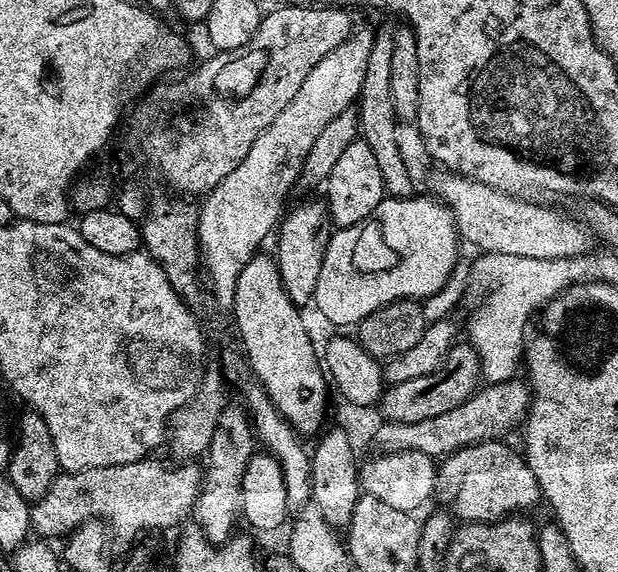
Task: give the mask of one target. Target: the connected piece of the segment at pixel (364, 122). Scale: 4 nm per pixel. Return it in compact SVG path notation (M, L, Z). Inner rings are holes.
M387 29L376 31L371 44L371 56L367 56L367 72L363 72L361 95L357 97L355 109L359 123L360 137L371 148L375 161L379 163L379 176L383 176L385 193L390 198L414 197L413 174L405 163L405 154L401 151L401 138L397 135L399 119L395 112L395 100L391 100L391 48L392 33Z

